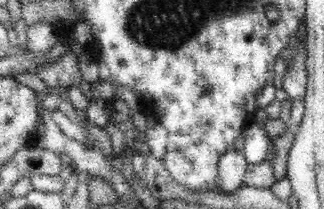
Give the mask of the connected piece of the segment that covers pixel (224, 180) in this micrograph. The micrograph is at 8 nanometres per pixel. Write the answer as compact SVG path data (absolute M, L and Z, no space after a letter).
M235 149L226 151L219 158L217 187L222 193L233 193L243 185L243 178L248 170L248 160L243 152Z

